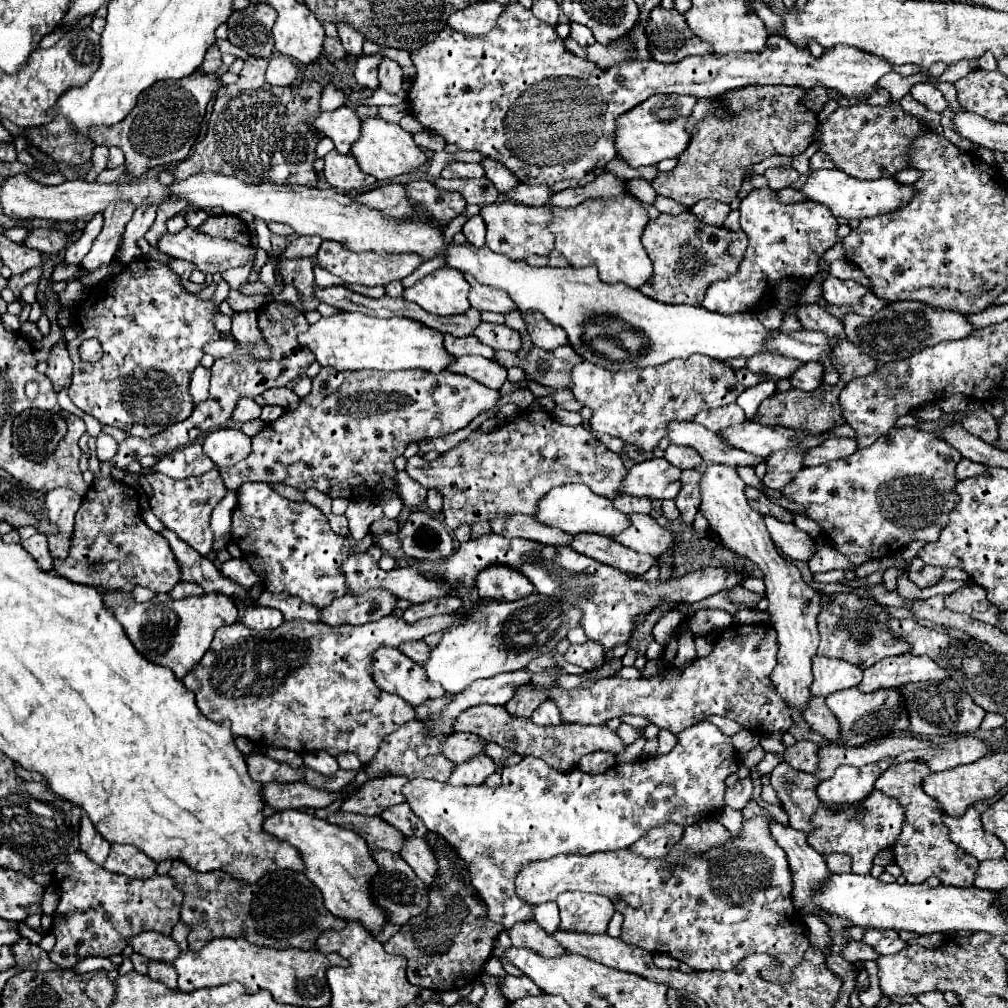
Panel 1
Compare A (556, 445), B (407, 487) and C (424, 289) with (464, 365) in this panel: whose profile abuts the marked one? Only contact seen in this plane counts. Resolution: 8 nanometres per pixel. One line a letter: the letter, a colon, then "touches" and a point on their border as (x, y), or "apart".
A: apart
B: apart
C: apart

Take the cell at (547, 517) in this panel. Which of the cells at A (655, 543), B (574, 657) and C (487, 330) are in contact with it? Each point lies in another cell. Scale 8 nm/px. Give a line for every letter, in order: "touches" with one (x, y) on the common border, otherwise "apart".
A: touches (625, 528)
B: apart
C: apart

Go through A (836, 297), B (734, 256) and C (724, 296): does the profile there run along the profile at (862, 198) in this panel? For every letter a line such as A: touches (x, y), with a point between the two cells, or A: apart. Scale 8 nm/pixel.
A: apart
B: apart
C: touches (822, 204)

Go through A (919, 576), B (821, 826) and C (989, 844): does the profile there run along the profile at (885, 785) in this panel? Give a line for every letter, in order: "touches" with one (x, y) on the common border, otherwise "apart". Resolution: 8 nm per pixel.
A: apart
B: touches (902, 808)
C: touches (955, 843)

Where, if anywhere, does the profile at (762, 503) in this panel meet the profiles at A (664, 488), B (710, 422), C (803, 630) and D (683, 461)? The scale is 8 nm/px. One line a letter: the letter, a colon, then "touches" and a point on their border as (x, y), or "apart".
A: apart
B: apart
C: touches (749, 504)
D: apart

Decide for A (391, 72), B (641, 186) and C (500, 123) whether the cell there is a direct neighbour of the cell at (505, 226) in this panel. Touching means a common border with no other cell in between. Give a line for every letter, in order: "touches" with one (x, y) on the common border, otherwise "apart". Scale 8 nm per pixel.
A: apart
B: apart
C: apart

